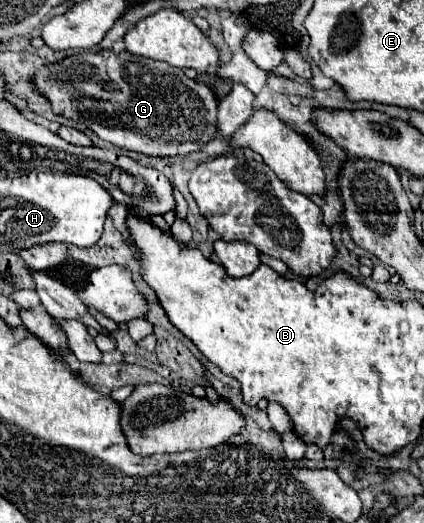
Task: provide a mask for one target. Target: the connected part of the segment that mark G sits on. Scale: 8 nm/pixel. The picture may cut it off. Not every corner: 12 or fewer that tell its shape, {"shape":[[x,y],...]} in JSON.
{"shape":[[129,51],[37,71],[53,111],[143,155],[217,135],[209,85]]}

